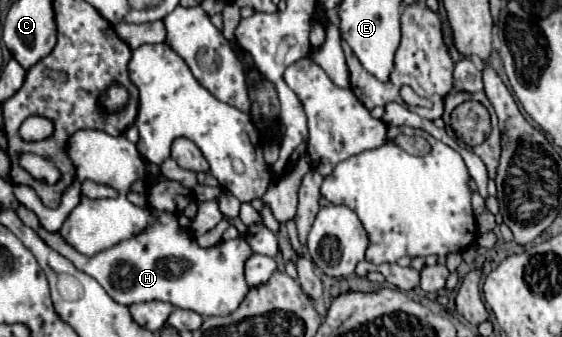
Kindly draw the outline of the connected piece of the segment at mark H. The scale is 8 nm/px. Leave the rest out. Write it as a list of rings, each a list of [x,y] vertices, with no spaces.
[[[156,210],[152,212],[158,216],[158,222],[154,226],[130,240],[98,252],[92,258],[78,254],[62,240],[60,234],[52,234],[40,228],[38,236],[58,254],[68,258],[80,272],[92,276],[118,304],[132,306],[138,302],[160,300],[172,304],[174,308],[194,310],[202,318],[232,314],[248,292],[244,264],[246,258],[250,258],[250,254],[254,252],[250,250],[246,236],[242,234],[236,240],[218,242],[212,248],[200,248],[190,234],[178,232],[180,226],[176,214]]]

